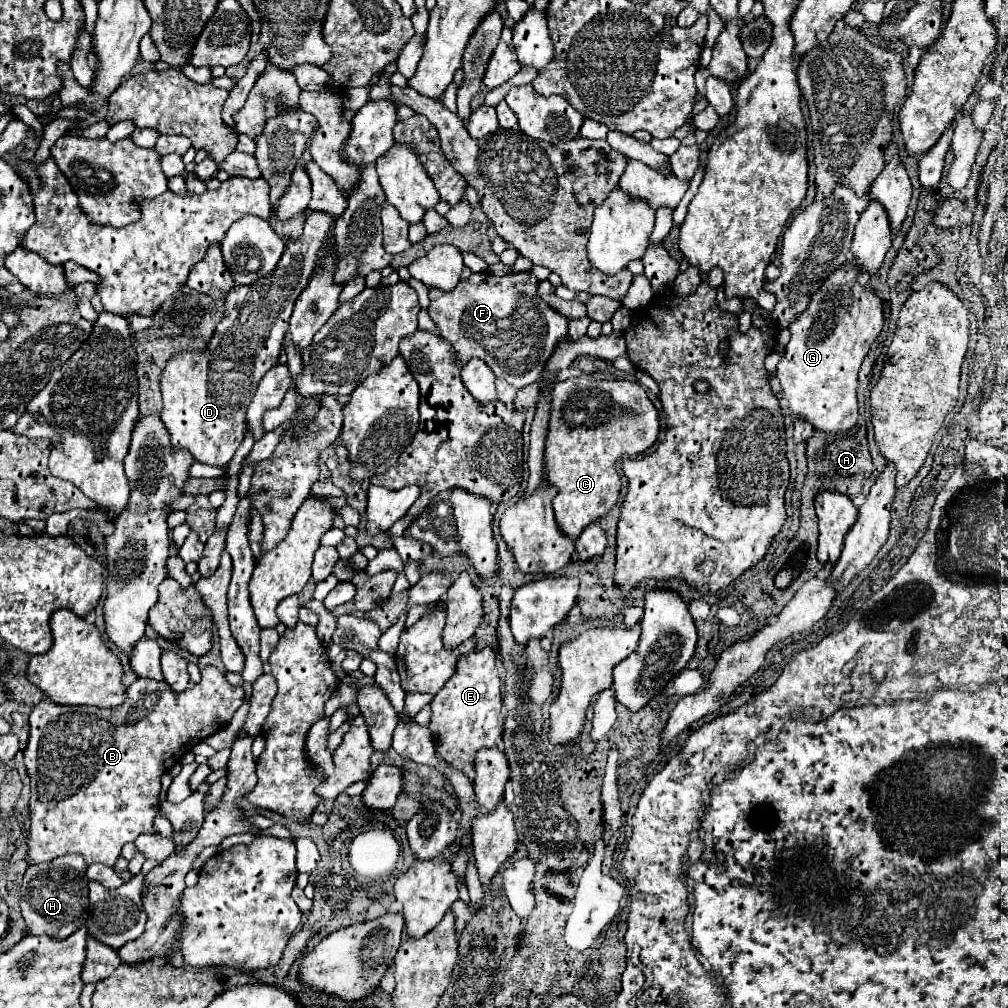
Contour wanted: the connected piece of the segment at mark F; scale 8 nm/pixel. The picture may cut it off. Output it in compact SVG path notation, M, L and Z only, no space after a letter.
M488 271L474 273L470 279L462 279L454 291L430 289L428 311L438 327L438 335L450 341L458 353L460 365L478 357L498 379L522 389L540 379L556 343L568 333L568 319L540 301L536 293L538 283L536 275L528 271L504 277L488 277Z

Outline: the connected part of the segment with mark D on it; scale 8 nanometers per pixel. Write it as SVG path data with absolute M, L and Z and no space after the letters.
M308 211L302 235L286 243L286 251L274 271L250 285L236 285L226 295L224 319L218 323L206 351L182 353L168 361L160 387L164 399L162 421L170 433L172 449L188 449L194 461L212 467L230 463L244 439L244 413L256 395L256 385L278 361L292 307L314 273L318 251L334 221L328 213Z

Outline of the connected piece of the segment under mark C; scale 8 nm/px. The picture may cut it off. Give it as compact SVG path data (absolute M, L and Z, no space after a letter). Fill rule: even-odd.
M588 373L566 381L556 381L552 389L552 409L550 409L550 425L544 449L544 467L546 477L552 485L558 487L558 495L554 497L554 513L558 527L570 537L576 539L584 527L592 521L604 517L620 495L620 475L616 463L622 457L636 457L654 445L658 439L658 411L646 395L646 389L630 379L612 379L608 373ZM594 389L600 389L610 395L614 407L594 407Z

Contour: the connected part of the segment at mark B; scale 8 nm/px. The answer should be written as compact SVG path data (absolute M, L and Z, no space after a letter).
M206 665L202 669L202 679L200 683L190 683L188 689L184 689L182 693L172 693L172 689L168 689L166 681L152 681L152 679L144 679L138 677L130 687L128 687L128 699L120 705L120 707L110 707L110 709L96 709L92 705L52 705L52 701L48 701L44 697L44 701L40 701L40 705L32 707L30 713L30 739L28 739L28 747L24 751L24 763L32 781L32 797L30 797L30 809L32 809L32 817L30 817L30 837L28 837L28 859L30 863L46 863L52 861L60 855L66 853L80 853L86 861L86 865L92 863L102 863L112 867L120 855L120 847L126 841L134 841L140 833L154 833L152 821L160 809L160 777L182 759L184 753L192 751L194 745L198 745L200 741L204 741L206 737L214 735L216 731L220 731L220 727L226 727L232 719L232 715L236 713L236 709L242 705L244 701L244 689L242 687L232 687L226 677L218 671L216 665Z

